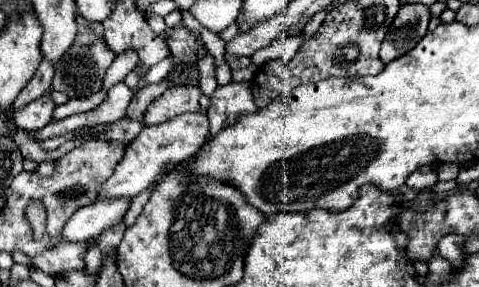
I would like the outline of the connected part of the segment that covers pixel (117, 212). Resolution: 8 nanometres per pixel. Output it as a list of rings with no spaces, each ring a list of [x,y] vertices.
[[[131,198],[97,200],[89,206],[83,206],[65,224],[63,238],[71,242],[97,238],[105,230],[117,226],[119,220],[123,220],[123,216],[127,214],[129,206],[131,206]]]

